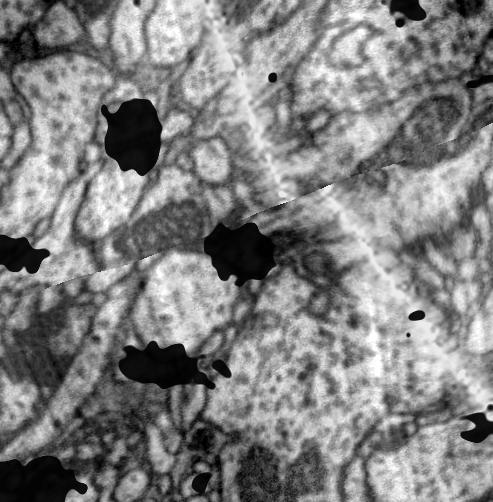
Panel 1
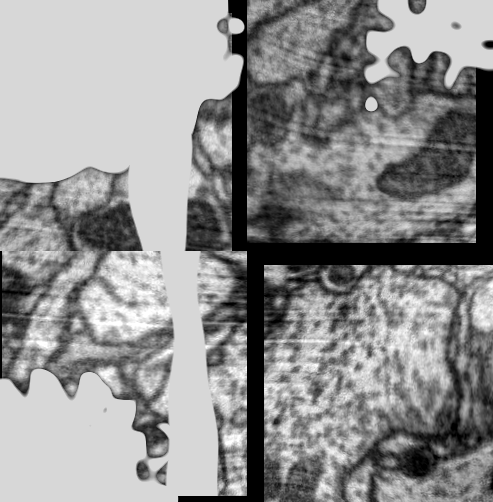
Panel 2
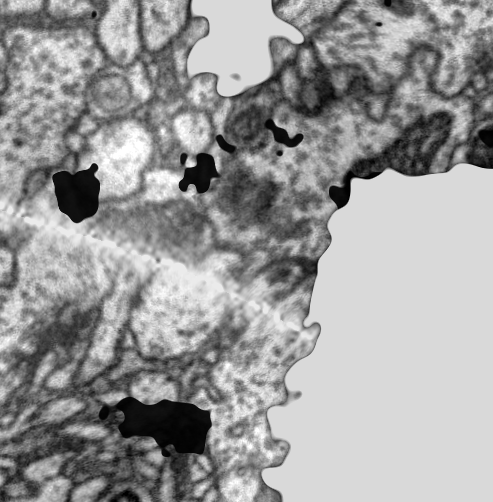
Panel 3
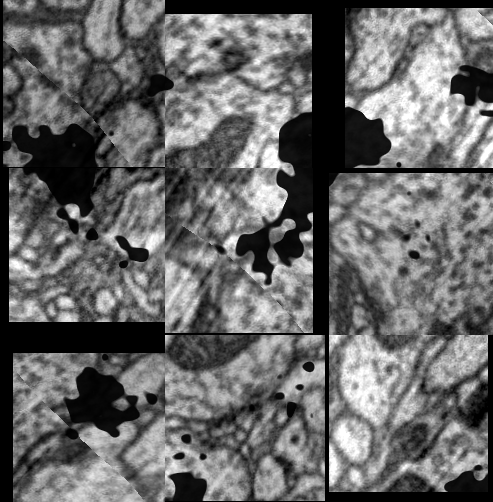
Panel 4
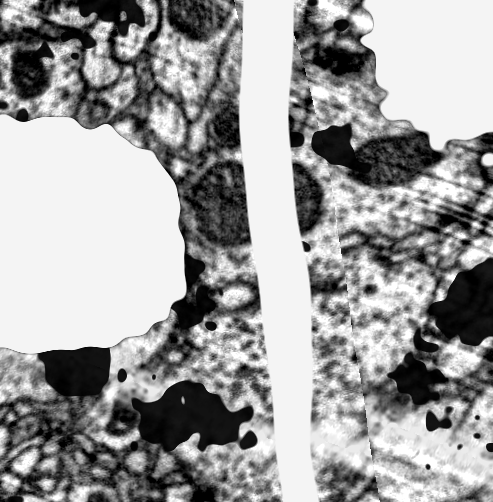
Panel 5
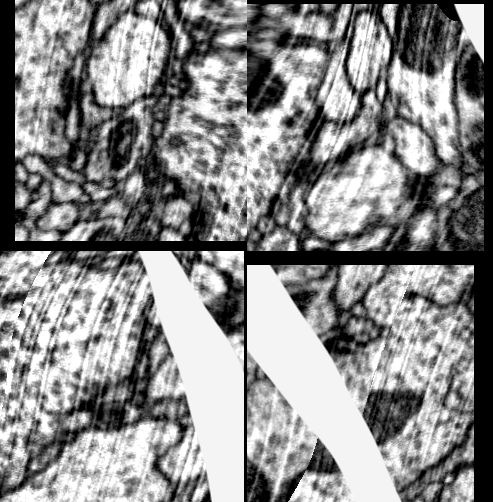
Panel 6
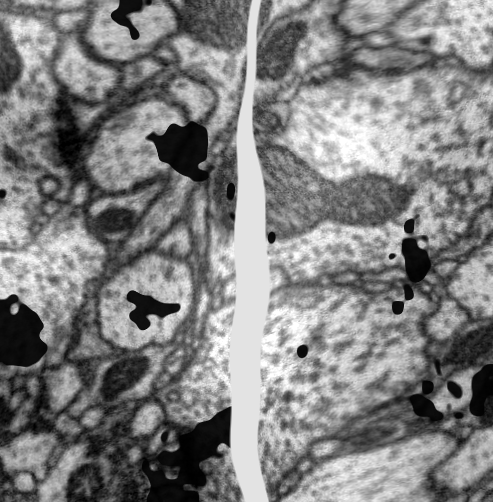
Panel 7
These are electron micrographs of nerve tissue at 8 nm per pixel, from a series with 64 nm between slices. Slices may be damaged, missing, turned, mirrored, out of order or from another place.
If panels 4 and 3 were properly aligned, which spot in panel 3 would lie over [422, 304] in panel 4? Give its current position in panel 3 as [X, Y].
[257, 451]

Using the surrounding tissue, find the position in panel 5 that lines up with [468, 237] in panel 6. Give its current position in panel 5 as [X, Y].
[207, 220]

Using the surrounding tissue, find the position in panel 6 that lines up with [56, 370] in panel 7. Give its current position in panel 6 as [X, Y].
[65, 145]

